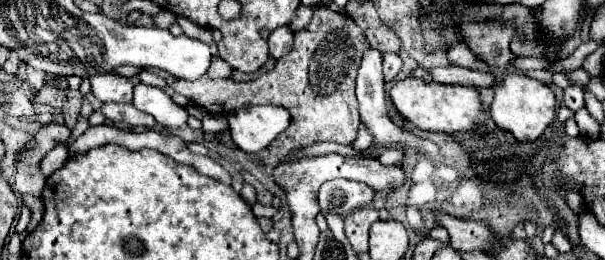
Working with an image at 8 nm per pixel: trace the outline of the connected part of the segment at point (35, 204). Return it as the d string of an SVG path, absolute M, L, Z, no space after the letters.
M20 196L20 202L22 202L24 206L28 206L30 212L32 212L32 218L30 218L30 224L28 224L28 232L32 232L32 230L38 226L38 222L42 220L44 204L42 204L40 198L34 198L34 196Z

